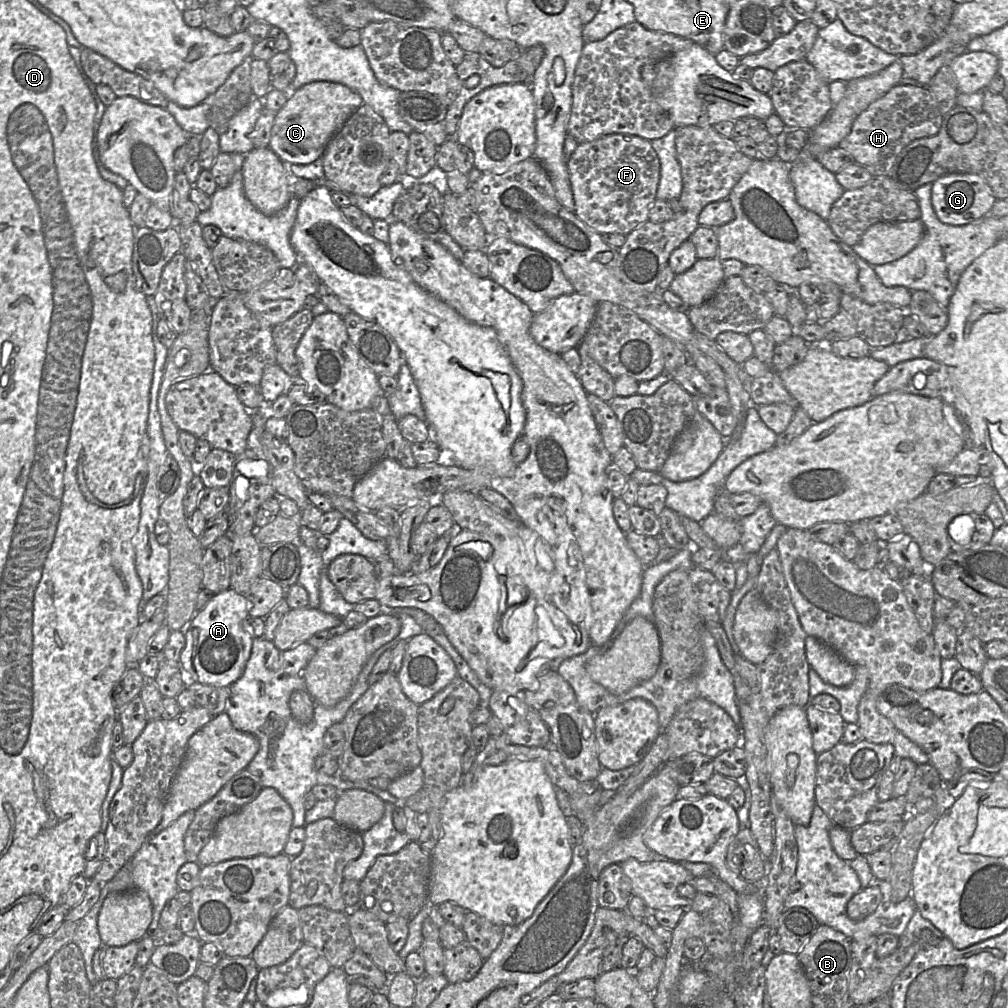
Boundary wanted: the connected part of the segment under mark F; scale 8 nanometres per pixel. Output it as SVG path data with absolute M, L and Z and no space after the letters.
M614 133L580 143L568 160L567 169L574 213L598 233L627 235L648 221L660 177L660 162L649 140Z

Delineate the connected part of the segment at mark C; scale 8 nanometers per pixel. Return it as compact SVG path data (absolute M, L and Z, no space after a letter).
M314 81L288 92L286 104L277 112L271 131L269 148L283 163L310 164L322 157L333 136L347 119L363 104L362 97L344 84L331 81Z

